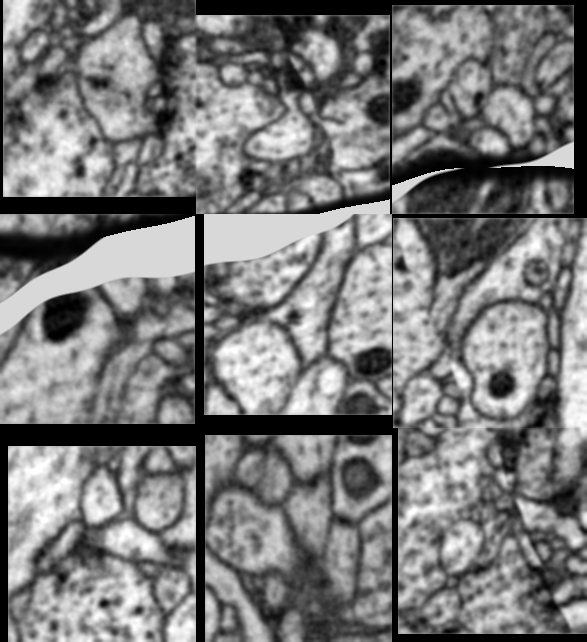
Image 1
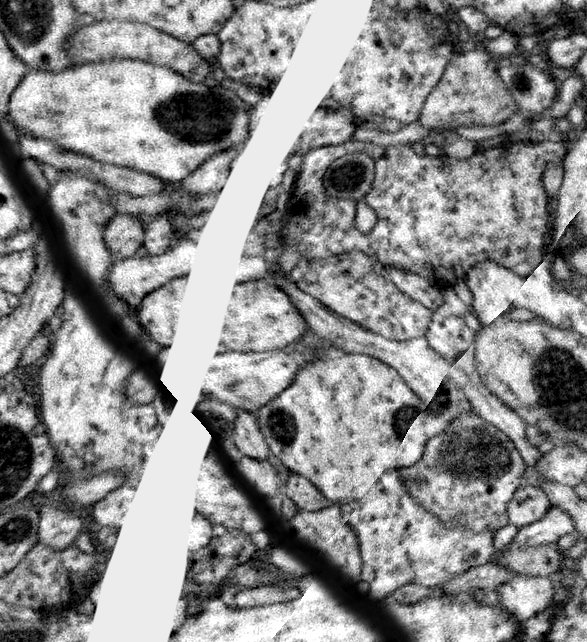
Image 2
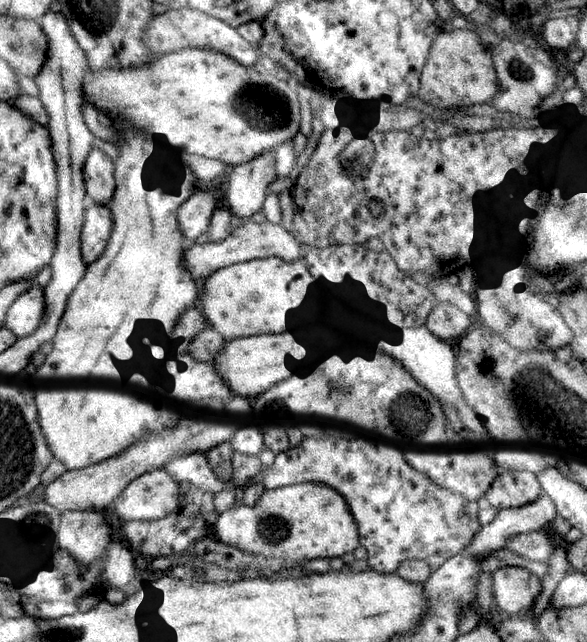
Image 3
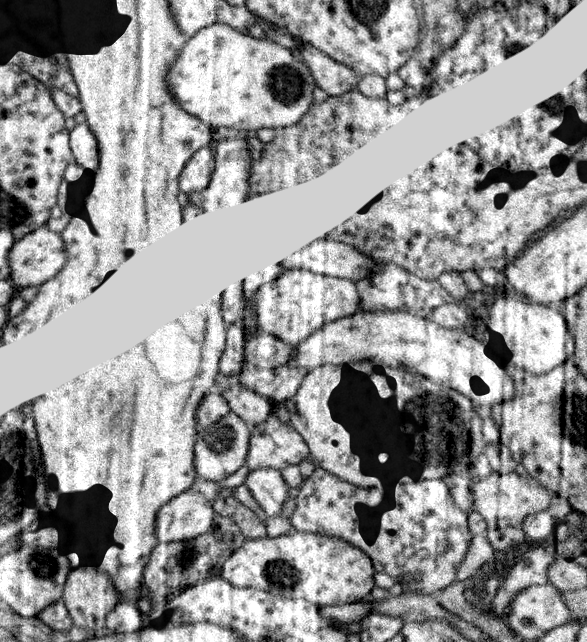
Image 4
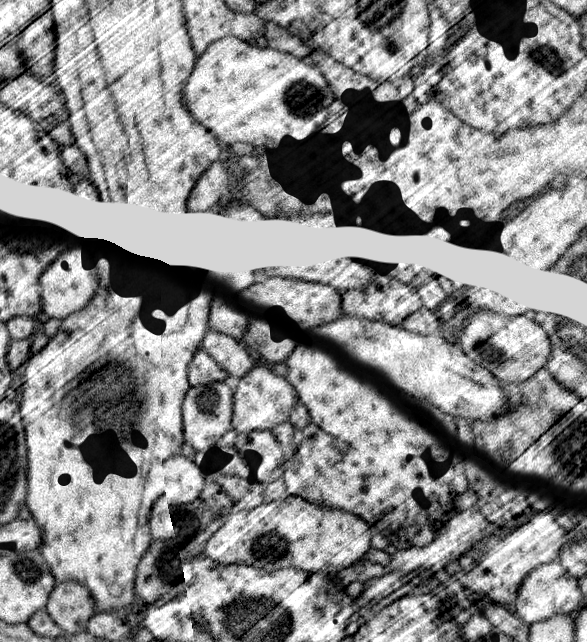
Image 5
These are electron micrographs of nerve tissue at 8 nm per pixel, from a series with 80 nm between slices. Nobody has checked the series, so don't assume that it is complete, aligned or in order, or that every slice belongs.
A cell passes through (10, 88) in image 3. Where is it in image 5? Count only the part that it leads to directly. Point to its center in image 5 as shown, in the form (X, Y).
(43, 103)

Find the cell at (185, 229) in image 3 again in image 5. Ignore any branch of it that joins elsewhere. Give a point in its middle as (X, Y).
(212, 185)

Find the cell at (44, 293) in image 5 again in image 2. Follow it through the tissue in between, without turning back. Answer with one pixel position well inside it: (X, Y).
(9, 273)

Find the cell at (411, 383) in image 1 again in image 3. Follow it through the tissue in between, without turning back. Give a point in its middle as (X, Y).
(98, 486)

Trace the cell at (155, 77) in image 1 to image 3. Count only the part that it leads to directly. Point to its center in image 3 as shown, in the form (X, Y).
(460, 72)

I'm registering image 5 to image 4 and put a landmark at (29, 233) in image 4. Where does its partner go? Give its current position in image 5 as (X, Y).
(55, 256)

